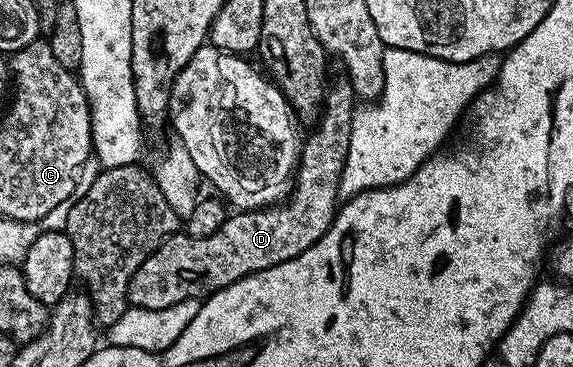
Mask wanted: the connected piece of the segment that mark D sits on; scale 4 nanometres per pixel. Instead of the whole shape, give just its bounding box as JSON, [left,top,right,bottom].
[128,63,355,309]

